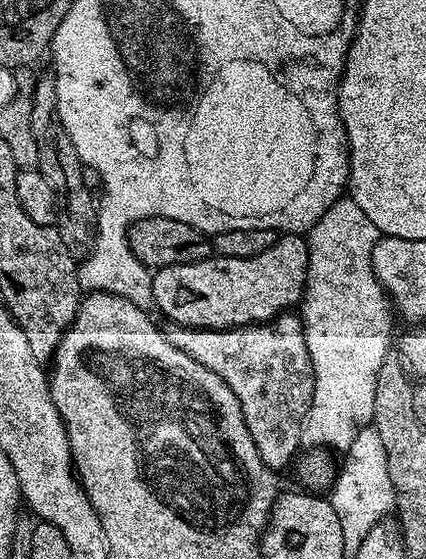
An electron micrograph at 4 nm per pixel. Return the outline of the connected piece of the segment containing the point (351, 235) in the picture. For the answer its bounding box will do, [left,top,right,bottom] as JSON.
[302,197,394,453]

